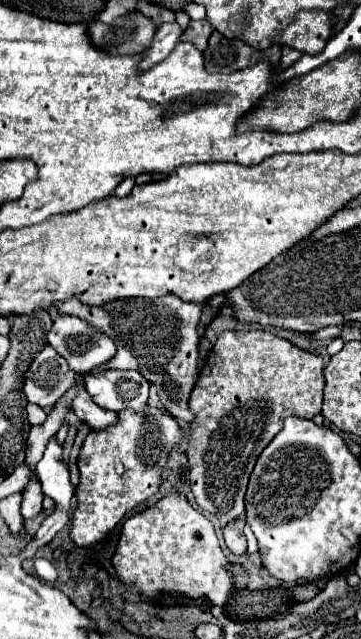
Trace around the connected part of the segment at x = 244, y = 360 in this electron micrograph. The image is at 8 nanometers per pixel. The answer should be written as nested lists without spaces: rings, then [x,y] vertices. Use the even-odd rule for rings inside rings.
[[[269,330],[247,332],[223,332],[215,342],[207,364],[203,366],[199,380],[189,396],[189,408],[195,420],[187,428],[187,458],[189,458],[189,482],[197,504],[215,514],[225,526],[231,520],[245,514],[245,490],[255,460],[263,448],[281,432],[287,416],[313,418],[321,412],[323,402],[323,358],[305,352],[281,336]]]

